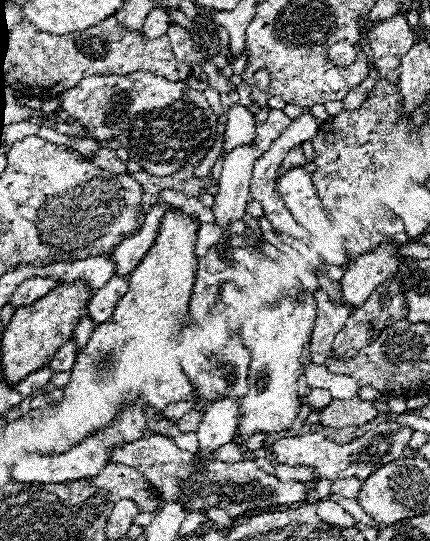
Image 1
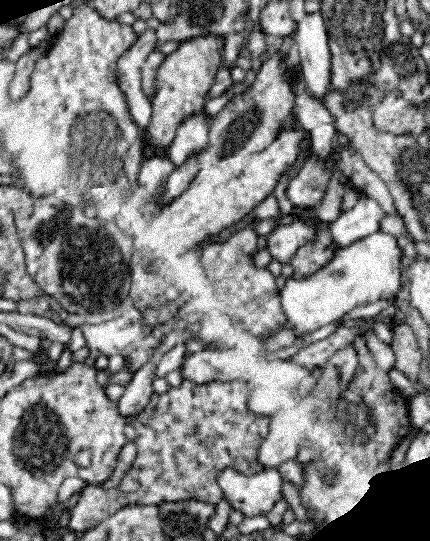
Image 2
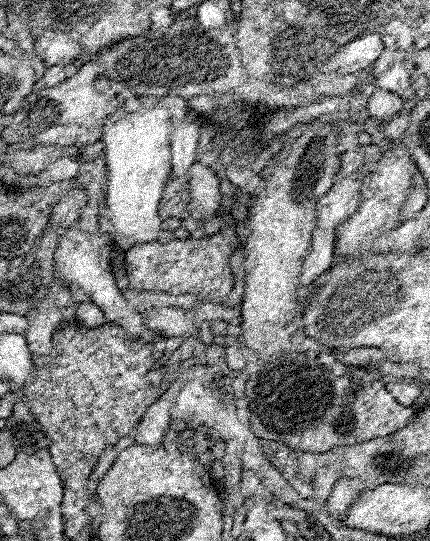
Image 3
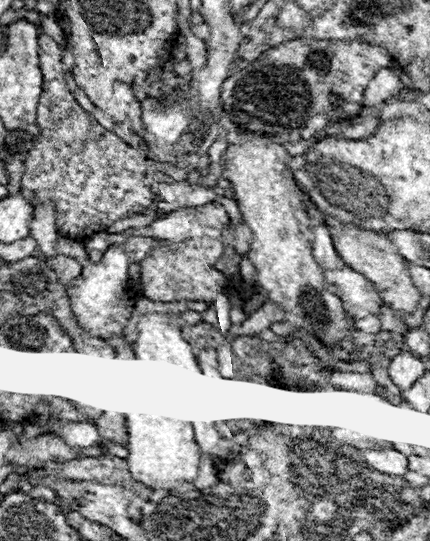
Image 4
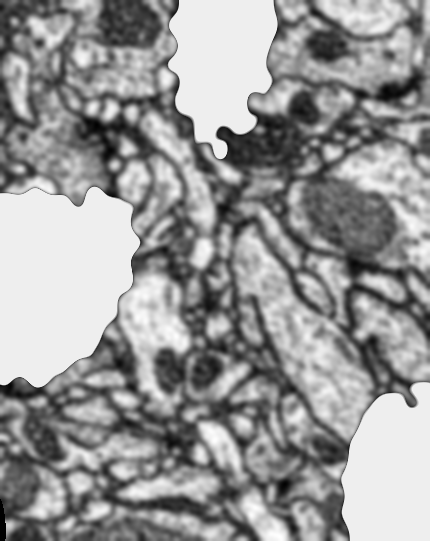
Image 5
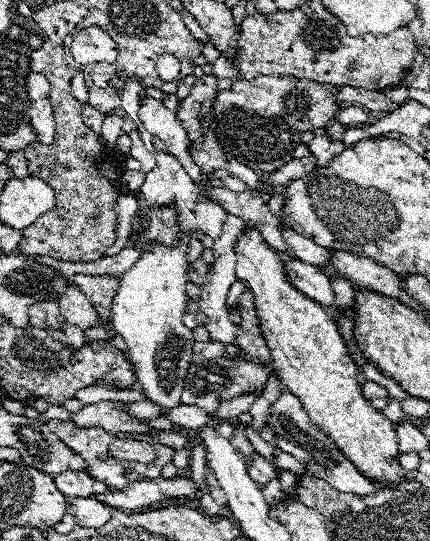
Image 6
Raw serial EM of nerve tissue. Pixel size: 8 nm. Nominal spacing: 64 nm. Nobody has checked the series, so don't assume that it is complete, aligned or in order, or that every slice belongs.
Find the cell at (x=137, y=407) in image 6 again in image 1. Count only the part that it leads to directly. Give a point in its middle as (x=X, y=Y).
(x=317, y=399)

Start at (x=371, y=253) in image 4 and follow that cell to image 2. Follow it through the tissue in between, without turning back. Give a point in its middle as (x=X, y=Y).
(x=181, y=86)

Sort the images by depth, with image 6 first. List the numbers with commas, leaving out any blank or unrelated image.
6, 5, 1, 2, 3, 4

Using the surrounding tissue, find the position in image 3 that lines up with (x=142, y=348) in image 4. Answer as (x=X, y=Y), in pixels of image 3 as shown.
(x=115, y=198)

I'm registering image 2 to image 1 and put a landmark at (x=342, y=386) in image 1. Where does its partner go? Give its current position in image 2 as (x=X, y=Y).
(x=375, y=349)

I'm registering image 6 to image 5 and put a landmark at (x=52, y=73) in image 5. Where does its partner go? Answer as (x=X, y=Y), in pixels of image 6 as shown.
(x=72, y=90)

